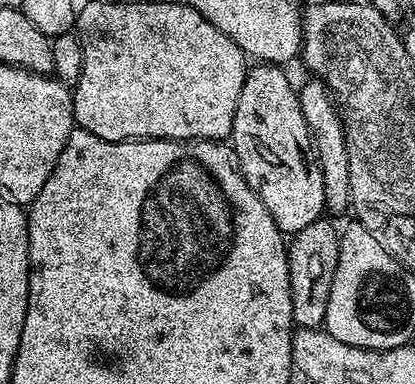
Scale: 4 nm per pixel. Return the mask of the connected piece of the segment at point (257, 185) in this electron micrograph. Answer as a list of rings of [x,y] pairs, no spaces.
[[[257,62],[252,65],[245,73],[245,81],[243,82],[243,90],[239,90],[239,106],[235,106],[235,122],[233,123],[233,135],[231,143],[235,154],[239,158],[239,166],[243,170],[243,174],[247,178],[247,182],[251,186],[251,190],[255,190],[255,194],[259,194],[259,198],[263,202],[263,206],[267,206],[267,214],[271,214],[271,218],[275,218],[275,226],[283,234],[296,234],[303,230],[305,226],[310,226],[316,220],[322,219],[323,213],[326,211],[325,194],[323,188],[323,174],[321,173],[321,163],[317,161],[317,154],[313,146],[313,138],[309,131],[307,118],[303,116],[301,109],[301,97],[298,89],[293,88],[293,84],[289,81],[289,76],[284,67],[276,64],[266,64]]]

